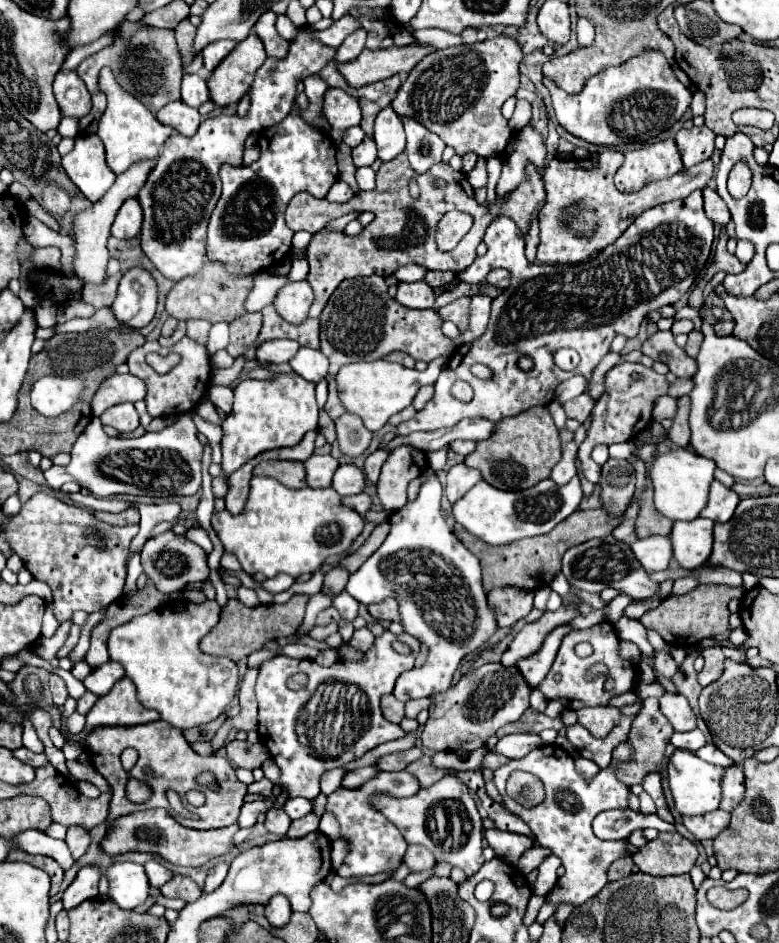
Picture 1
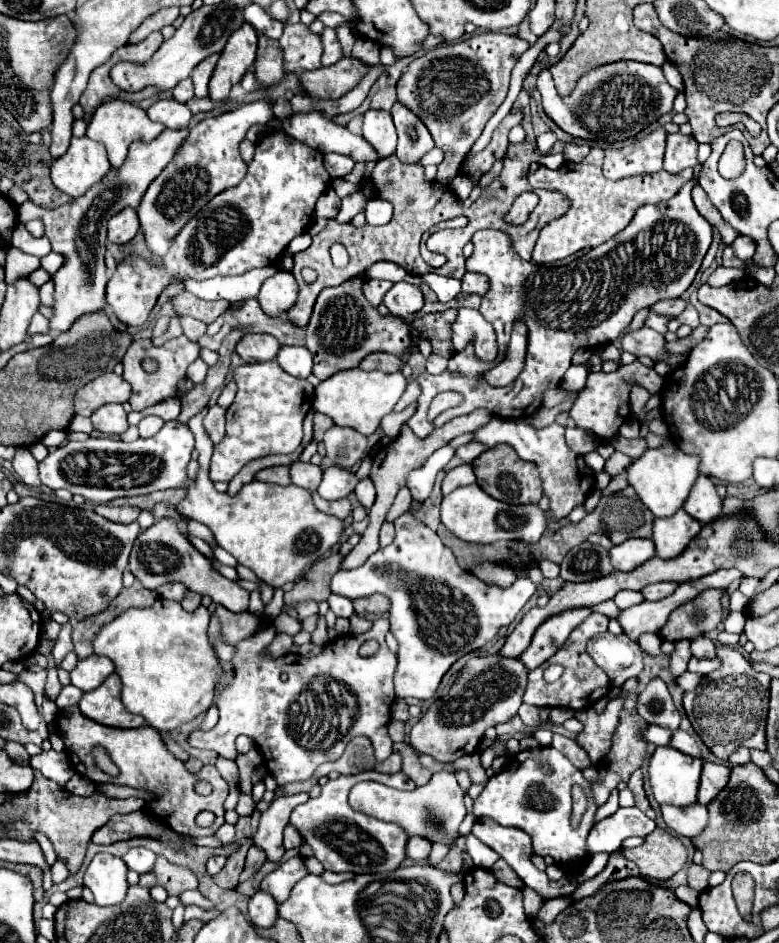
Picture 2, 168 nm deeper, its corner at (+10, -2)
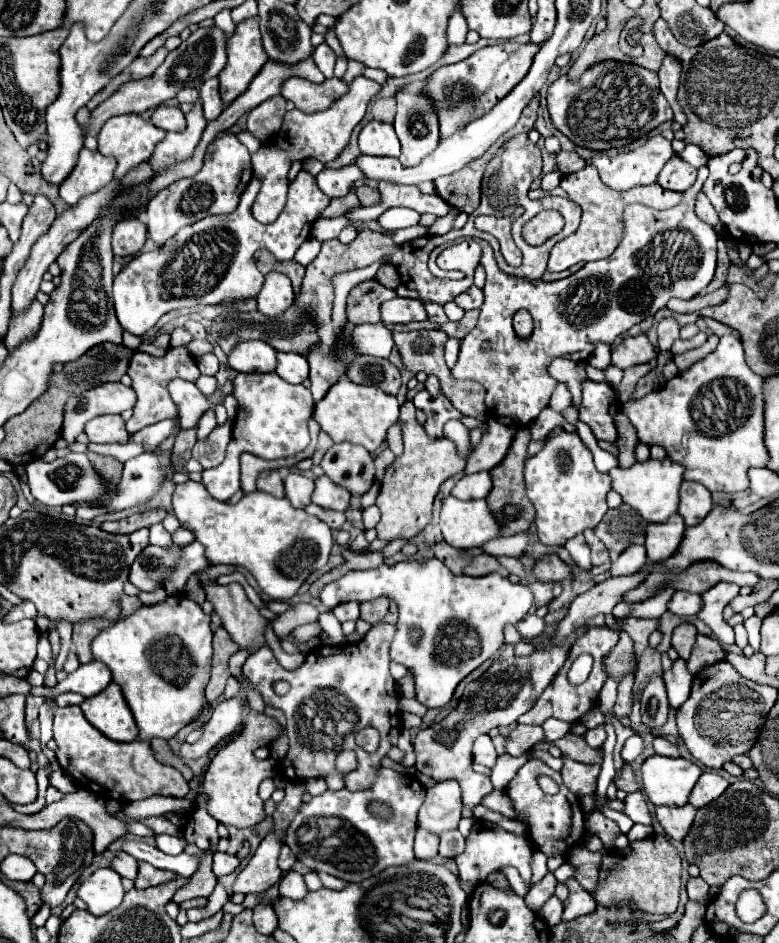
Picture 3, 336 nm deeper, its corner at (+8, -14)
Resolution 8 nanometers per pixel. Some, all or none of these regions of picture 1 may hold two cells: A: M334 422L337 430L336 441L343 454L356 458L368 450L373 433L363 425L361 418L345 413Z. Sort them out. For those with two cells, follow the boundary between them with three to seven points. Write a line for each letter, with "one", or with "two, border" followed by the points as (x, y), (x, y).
A: one

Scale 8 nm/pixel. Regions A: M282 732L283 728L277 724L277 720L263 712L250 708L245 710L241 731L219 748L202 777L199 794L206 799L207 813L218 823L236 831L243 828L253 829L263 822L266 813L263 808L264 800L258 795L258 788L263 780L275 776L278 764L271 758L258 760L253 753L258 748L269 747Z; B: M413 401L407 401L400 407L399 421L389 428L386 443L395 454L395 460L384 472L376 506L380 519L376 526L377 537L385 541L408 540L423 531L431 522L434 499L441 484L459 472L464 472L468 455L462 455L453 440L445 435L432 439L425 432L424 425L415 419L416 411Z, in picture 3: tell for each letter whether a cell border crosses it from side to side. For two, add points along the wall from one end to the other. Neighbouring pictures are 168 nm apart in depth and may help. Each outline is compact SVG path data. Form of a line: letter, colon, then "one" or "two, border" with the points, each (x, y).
A: one
B: two, border (398, 423), (401, 425), (403, 450), (396, 457)

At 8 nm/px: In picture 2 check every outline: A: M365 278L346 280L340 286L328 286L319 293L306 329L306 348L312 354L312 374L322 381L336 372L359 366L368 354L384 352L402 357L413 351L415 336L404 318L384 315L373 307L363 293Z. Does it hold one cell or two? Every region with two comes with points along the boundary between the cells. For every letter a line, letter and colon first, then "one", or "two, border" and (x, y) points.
A: one

